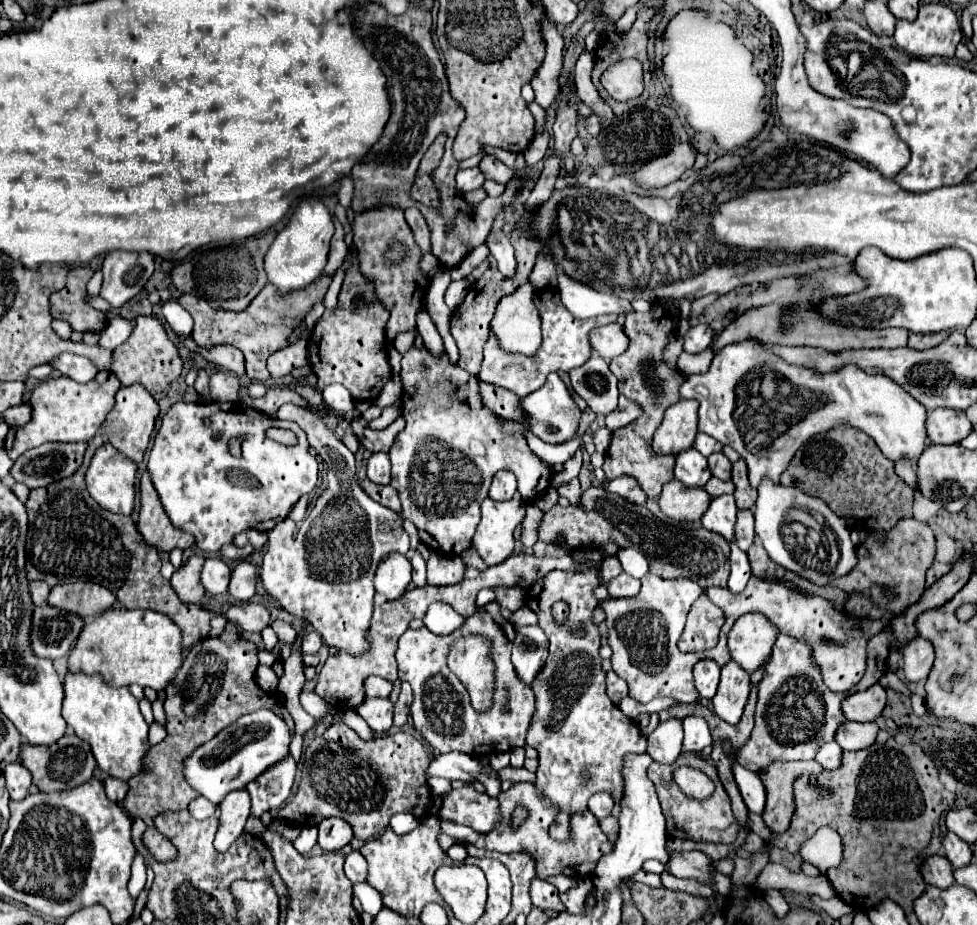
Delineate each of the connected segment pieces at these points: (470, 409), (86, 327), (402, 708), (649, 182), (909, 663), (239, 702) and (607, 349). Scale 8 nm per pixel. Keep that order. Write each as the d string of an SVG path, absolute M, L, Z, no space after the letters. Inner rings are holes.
M412 346L402 358L400 376L404 382L402 416L406 418L406 428L400 434L400 438L396 438L390 450L390 486L394 486L394 490L400 496L402 518L416 524L424 544L428 544L434 552L440 554L460 554L472 546L472 536L480 520L480 502L488 496L492 476L498 470L514 472L514 476L518 478L518 492L526 502L534 500L534 496L538 494L540 478L544 472L548 474L548 470L542 464L542 460L534 456L534 452L528 448L526 438L522 434L504 436L500 432L496 414L482 404L476 376L468 374L460 366L450 364L446 354L444 358L436 360L428 354L426 348L418 350L416 346Z
M88 266L70 268L66 286L50 296L50 312L54 320L64 320L76 332L102 332L106 314L86 304L86 280L92 278Z
M402 682L402 692L398 696L396 710L394 710L394 726L404 726L408 722L410 704L412 704L412 688L408 682Z
M678 142L668 154L646 162L638 172L636 180L648 188L660 188L680 180L686 170L692 170L696 162L696 148L692 142Z
M917 637L910 640L904 646L904 656L902 656L902 668L904 668L904 676L908 682L918 682L928 678L932 664L934 664L934 646L932 642Z
M228 626L220 636L204 638L194 644L192 650L184 656L176 678L166 688L166 738L160 744L152 746L152 750L148 752L146 766L150 768L150 772L128 780L130 790L128 798L124 800L124 810L132 818L142 818L146 822L146 832L142 840L158 862L176 860L178 852L174 844L162 842L162 836L156 830L152 818L164 810L188 808L188 804L200 796L184 778L184 758L188 758L204 742L212 740L216 732L230 726L242 714L268 708L282 718L280 700L260 690L254 680L254 670L258 662L256 654L258 648L254 646L254 642L240 638L238 630L234 626ZM188 706L194 706L196 712L188 712Z
M612 322L594 328L590 332L590 344L606 362L610 362L612 358L620 356L628 348L628 336L624 334L622 324Z

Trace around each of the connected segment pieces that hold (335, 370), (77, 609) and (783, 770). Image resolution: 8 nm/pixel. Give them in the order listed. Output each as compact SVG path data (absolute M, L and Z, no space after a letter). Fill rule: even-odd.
M356 260L346 272L340 296L338 296L338 310L326 312L318 324L314 326L310 338L308 338L308 360L318 376L316 386L308 386L304 382L294 382L292 390L296 390L308 404L318 412L324 414L326 406L320 396L320 390L332 382L342 384L346 390L350 390L354 400L372 400L378 398L380 390L392 376L392 368L386 358L386 338L384 338L384 322L388 320L388 312L376 302L376 296L372 294L372 288L364 282L360 276L360 270L356 268Z
M94 582L60 584L54 586L48 596L50 606L76 614L84 622L90 622L96 614L100 614L104 608L110 608L114 602L116 596L108 588Z
M774 762L766 770L761 770L759 776L766 790L764 822L774 834L784 832L790 826L790 818L794 814L794 782L796 778L808 774L810 782L816 782L818 774L824 768L812 762Z

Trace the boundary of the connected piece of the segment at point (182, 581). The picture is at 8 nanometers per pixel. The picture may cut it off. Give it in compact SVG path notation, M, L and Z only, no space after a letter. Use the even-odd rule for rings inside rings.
M192 556L178 572L172 574L170 584L174 588L174 592L178 594L178 598L184 604L196 604L202 606L204 604L204 594L206 590L200 584L200 566L204 564L202 556Z

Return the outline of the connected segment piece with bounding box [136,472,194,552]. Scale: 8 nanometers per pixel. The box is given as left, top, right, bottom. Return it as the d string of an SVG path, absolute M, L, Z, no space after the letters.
M146 472L142 474L140 482L140 512L136 528L144 542L158 552L172 552L176 548L188 550L194 544L194 538L190 534L176 530L168 522L168 516L164 514L164 508L160 506L158 494Z

